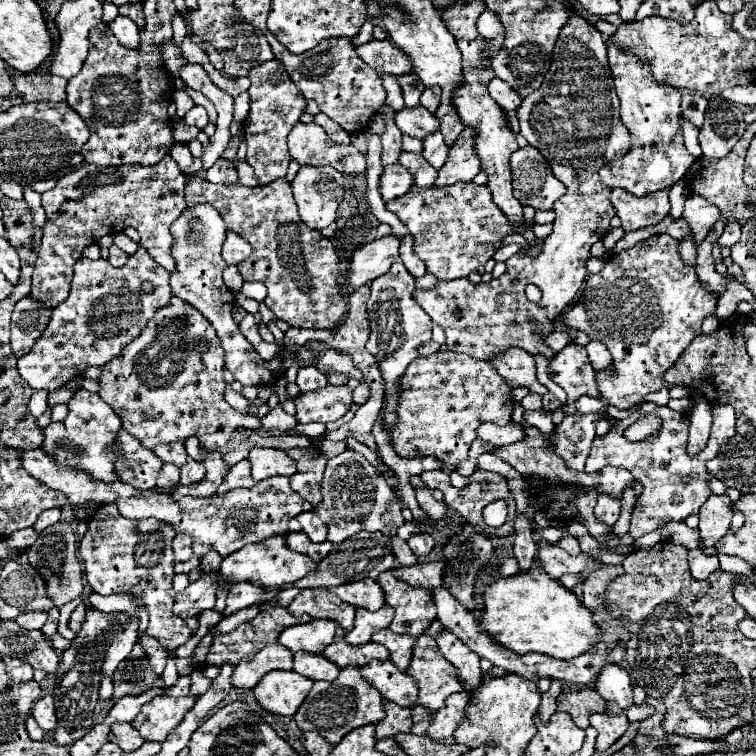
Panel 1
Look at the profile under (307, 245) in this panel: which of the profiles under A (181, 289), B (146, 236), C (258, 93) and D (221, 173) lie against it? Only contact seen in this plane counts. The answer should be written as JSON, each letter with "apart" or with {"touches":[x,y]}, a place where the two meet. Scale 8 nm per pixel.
{"A":{"touches":[215,209]},"B":{"touches":[184,193]},"C":{"touches":[272,181]},"D":{"touches":[220,183]}}

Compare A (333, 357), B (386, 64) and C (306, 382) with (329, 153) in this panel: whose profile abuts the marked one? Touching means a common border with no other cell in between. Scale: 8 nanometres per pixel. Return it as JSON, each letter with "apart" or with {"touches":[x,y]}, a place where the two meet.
{"A":"apart","B":"apart","C":"apart"}

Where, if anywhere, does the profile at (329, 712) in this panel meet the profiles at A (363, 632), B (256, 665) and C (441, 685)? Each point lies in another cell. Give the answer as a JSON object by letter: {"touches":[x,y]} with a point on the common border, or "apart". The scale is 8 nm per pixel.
{"A":"apart","B":"apart","C":"apart"}

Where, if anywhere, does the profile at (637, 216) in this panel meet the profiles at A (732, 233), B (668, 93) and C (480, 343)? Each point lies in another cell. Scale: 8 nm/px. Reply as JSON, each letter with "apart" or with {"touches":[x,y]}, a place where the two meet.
{"A":"apart","B":{"touches":[642,195]},"C":{"touches":[613,204]}}

